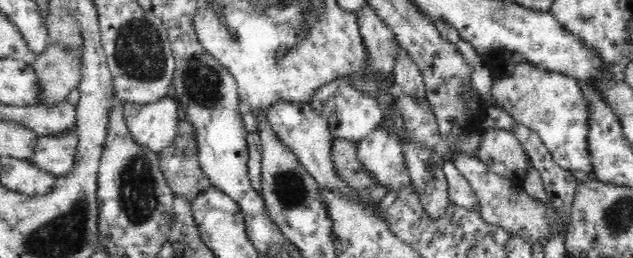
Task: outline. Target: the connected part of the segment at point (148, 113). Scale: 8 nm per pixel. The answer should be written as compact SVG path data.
M167 95L155 101L141 105L133 102L124 102L124 118L135 143L159 153L166 147L172 146L177 133L177 124L182 119L181 109L177 101Z

